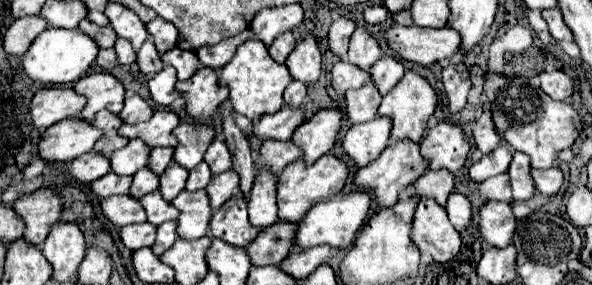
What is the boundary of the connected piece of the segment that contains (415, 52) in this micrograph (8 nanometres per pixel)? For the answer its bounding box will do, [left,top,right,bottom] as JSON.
[385,26,459,66]

